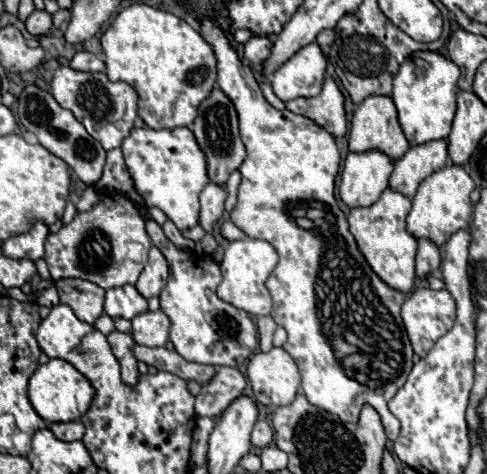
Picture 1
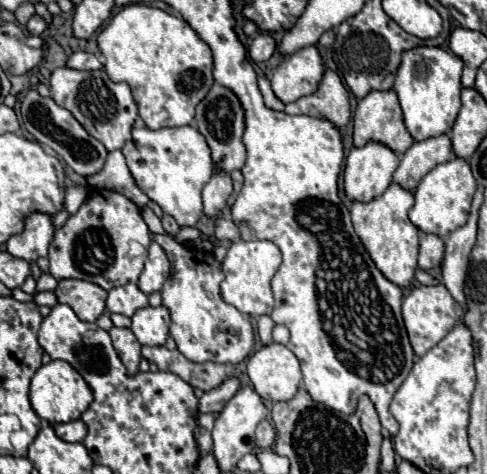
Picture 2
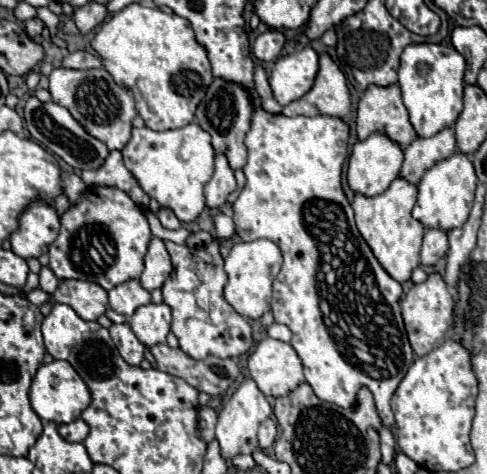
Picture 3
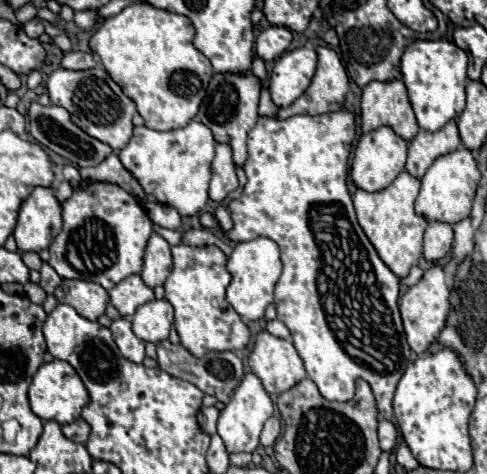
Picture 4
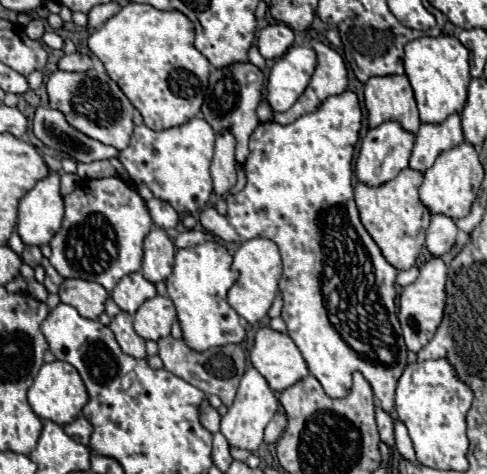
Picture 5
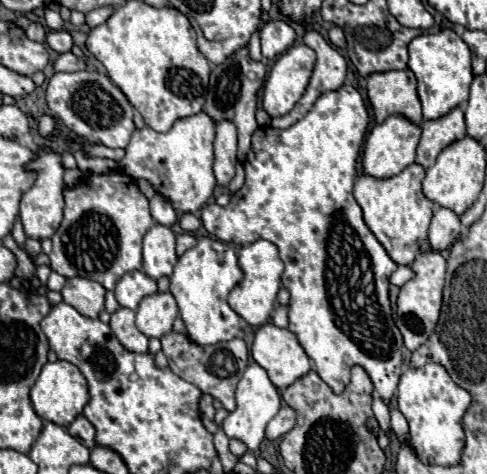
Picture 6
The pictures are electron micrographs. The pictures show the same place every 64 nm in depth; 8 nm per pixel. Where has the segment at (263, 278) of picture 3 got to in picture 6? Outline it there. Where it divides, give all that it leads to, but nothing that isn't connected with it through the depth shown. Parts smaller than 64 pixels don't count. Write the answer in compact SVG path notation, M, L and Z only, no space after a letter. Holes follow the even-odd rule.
M256 240L256 242L248 244L248 246L242 246L242 250L238 252L238 266L244 272L244 278L230 292L228 304L250 326L262 326L270 318L270 314L274 310L276 294L280 290L280 276L282 276L284 264L282 264L282 260L278 256L278 248L268 240Z

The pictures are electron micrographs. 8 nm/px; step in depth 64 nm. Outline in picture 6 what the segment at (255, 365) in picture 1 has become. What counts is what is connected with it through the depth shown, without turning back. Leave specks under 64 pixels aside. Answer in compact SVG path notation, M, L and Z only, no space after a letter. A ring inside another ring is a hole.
M270 322L258 328L250 354L254 362L266 370L270 382L278 390L284 390L312 368L296 336L290 330L278 328Z

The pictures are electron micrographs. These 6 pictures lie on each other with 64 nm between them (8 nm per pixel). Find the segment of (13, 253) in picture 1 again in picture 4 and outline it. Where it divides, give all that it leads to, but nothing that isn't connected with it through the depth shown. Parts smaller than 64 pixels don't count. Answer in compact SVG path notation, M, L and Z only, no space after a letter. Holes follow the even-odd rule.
M36 188L24 200L14 228L18 252L40 252L48 248L60 234L60 228L62 206L54 196L54 188Z

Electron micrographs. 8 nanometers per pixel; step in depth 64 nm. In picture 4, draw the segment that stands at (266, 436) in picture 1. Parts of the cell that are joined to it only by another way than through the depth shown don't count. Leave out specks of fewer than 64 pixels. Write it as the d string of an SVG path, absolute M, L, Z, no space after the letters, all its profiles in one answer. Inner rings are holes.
M272 416L266 420L264 428L262 428L262 434L260 434L260 444L266 448L266 446L274 446L276 438L280 434L280 418L278 416Z

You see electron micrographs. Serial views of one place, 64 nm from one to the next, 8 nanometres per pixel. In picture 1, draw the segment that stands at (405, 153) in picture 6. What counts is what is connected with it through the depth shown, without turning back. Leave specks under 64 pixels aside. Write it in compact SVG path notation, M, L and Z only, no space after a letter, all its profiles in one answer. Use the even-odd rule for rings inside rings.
M382 152L348 154L340 180L340 200L348 208L372 206L388 188L394 162Z

